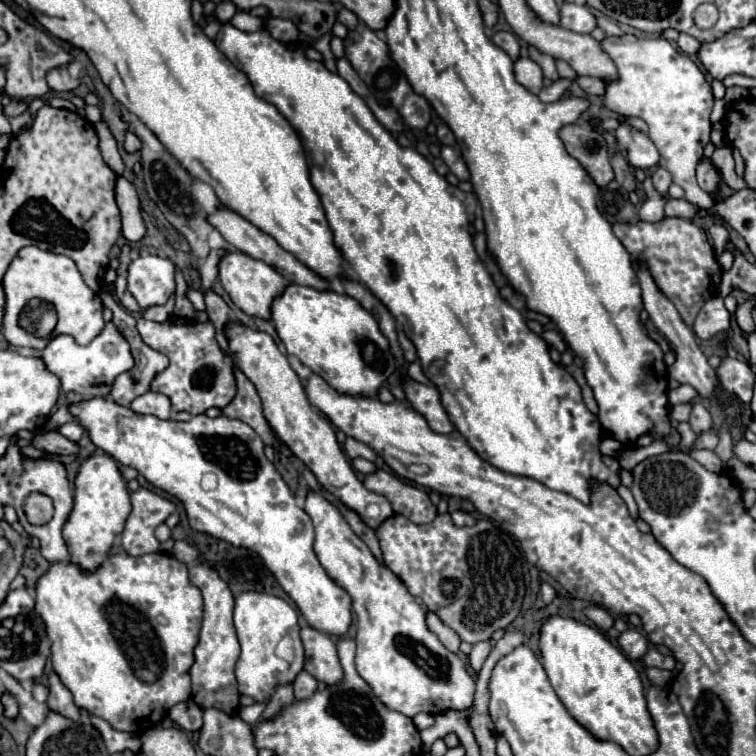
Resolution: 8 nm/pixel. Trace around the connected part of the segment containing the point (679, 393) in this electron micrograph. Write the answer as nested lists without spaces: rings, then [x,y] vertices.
[[[680,385],[678,389],[668,393],[668,407],[676,405],[676,403],[690,403],[698,397],[698,391],[692,389],[692,385]]]

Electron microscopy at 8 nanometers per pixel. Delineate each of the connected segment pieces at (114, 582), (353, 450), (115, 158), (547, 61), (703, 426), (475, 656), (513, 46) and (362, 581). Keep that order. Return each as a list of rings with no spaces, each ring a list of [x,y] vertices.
[[[126,553],[110,555],[110,557],[104,559],[104,563],[96,571],[84,571],[78,563],[72,563],[72,561],[68,561],[68,563],[56,561],[36,581],[36,611],[42,617],[42,621],[46,623],[46,633],[52,641],[52,667],[54,667],[56,675],[72,691],[74,703],[80,709],[88,711],[90,715],[98,715],[98,717],[110,721],[110,725],[120,729],[120,731],[142,735],[144,729],[156,727],[166,717],[166,711],[172,705],[190,699],[188,669],[194,661],[192,651],[194,651],[196,637],[198,637],[198,631],[200,631],[200,621],[202,621],[202,597],[200,597],[200,591],[188,581],[186,563],[178,561],[176,557],[172,557],[168,553],[150,553],[150,555],[142,555],[142,557],[130,557]]]
[[[352,437],[346,439],[344,449],[346,449],[346,455],[348,455],[350,459],[356,459],[356,457],[364,457],[364,459],[368,459],[368,461],[374,461],[374,459],[376,459],[376,453],[374,453],[368,445],[364,445],[364,443],[360,443],[360,441],[352,439]]]
[[[104,121],[96,123],[94,127],[96,127],[98,139],[100,139],[100,151],[102,151],[104,161],[108,163],[110,169],[114,169],[114,171],[120,175],[122,169],[124,169],[124,163],[122,163],[122,157],[120,157],[120,153],[118,153],[118,149],[116,149],[116,141],[114,141],[112,133],[108,131],[108,127],[106,127]]]
[[[530,47],[530,59],[536,61],[542,67],[542,73],[546,79],[550,81],[558,81],[558,73],[556,73],[556,65],[554,65],[554,57],[540,53],[536,47]]]
[[[694,403],[692,413],[690,413],[690,421],[688,421],[688,423],[690,423],[692,429],[698,431],[698,433],[712,429],[712,417],[710,417],[710,413],[706,411],[706,407],[704,407],[702,403]]]
[[[486,641],[476,643],[476,645],[472,647],[472,651],[470,651],[470,669],[474,671],[474,675],[480,673],[482,663],[484,663],[484,659],[488,657],[488,653],[490,653],[490,643],[486,643]]]
[[[498,31],[498,33],[494,33],[492,41],[494,41],[498,47],[502,47],[502,49],[512,57],[512,61],[518,59],[518,55],[520,55],[520,45],[518,45],[518,41],[516,41],[516,37],[514,37],[512,33],[508,33],[508,31]]]
[[[308,491],[304,511],[312,517],[316,539],[314,539],[314,551],[320,561],[320,565],[326,569],[326,573],[346,589],[346,593],[352,597],[352,609],[358,617],[358,631],[356,631],[356,669],[358,673],[372,685],[372,691],[388,705],[388,709],[396,709],[404,713],[406,717],[414,717],[418,713],[430,713],[438,715],[450,709],[468,709],[474,699],[476,681],[466,671],[462,659],[456,653],[450,653],[434,633],[426,627],[426,611],[416,603],[416,599],[408,593],[406,585],[382,563],[374,559],[366,543],[356,537],[342,517],[340,509],[330,503],[320,491]]]

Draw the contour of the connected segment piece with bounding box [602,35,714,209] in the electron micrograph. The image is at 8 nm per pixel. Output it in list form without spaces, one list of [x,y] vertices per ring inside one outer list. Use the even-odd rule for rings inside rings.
[[[634,35],[608,37],[602,49],[618,67],[618,79],[608,81],[606,107],[622,117],[640,117],[648,123],[648,137],[662,155],[664,167],[672,173],[674,183],[686,191],[686,201],[712,209],[714,199],[696,183],[696,161],[702,157],[704,145],[710,141],[710,111],[714,103],[712,87],[704,79],[698,65],[666,39],[636,39]]]

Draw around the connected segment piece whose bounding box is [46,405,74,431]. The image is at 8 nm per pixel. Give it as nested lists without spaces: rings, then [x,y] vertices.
[[[60,405],[60,407],[56,409],[56,413],[50,415],[50,419],[48,419],[48,423],[46,423],[46,429],[58,431],[64,423],[68,423],[68,421],[72,421],[72,419],[74,419],[74,417],[68,413],[68,407],[66,407],[66,405]]]

